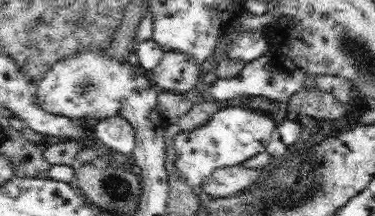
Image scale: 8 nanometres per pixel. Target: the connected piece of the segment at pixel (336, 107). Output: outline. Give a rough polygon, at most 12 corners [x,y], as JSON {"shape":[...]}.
{"shape":[[313,83],[286,102],[283,120],[296,114],[336,120],[344,104]]}

